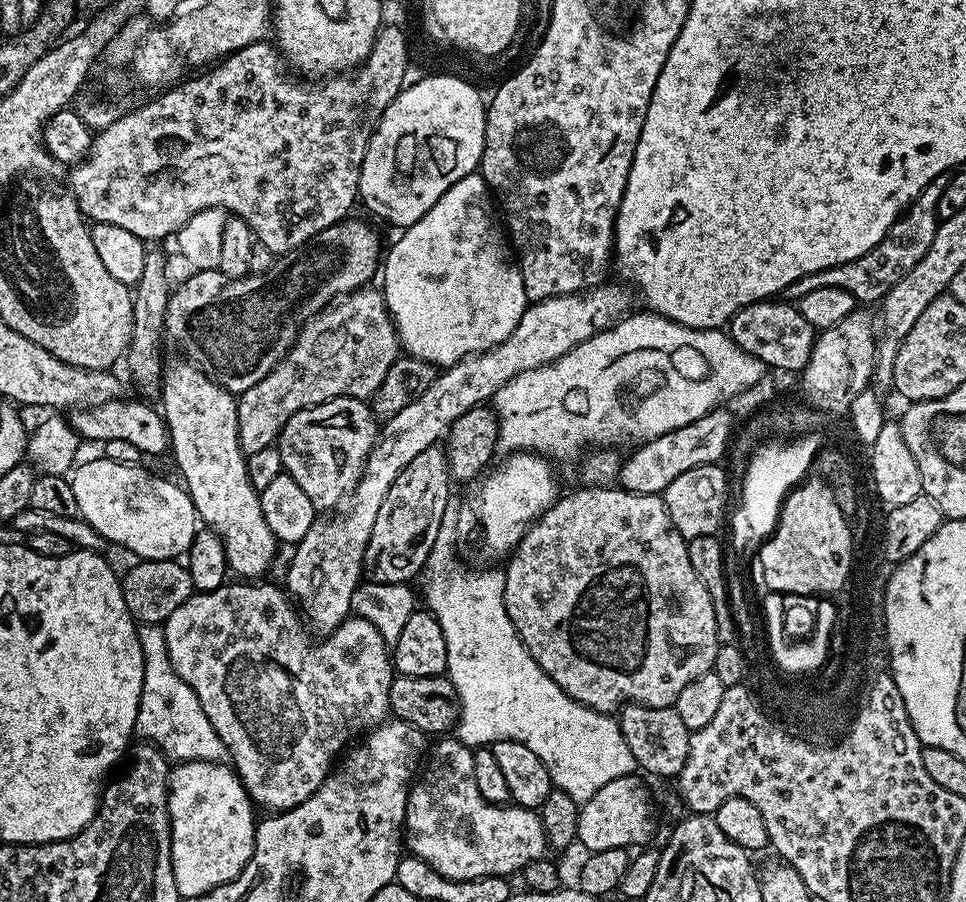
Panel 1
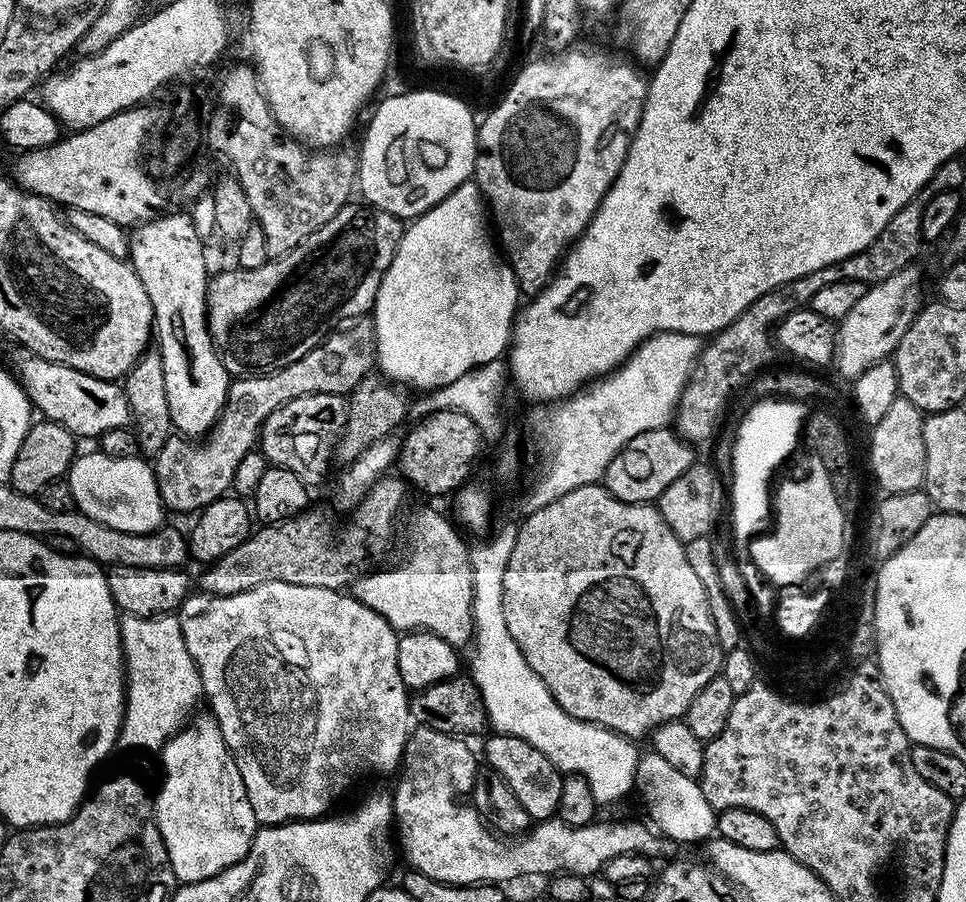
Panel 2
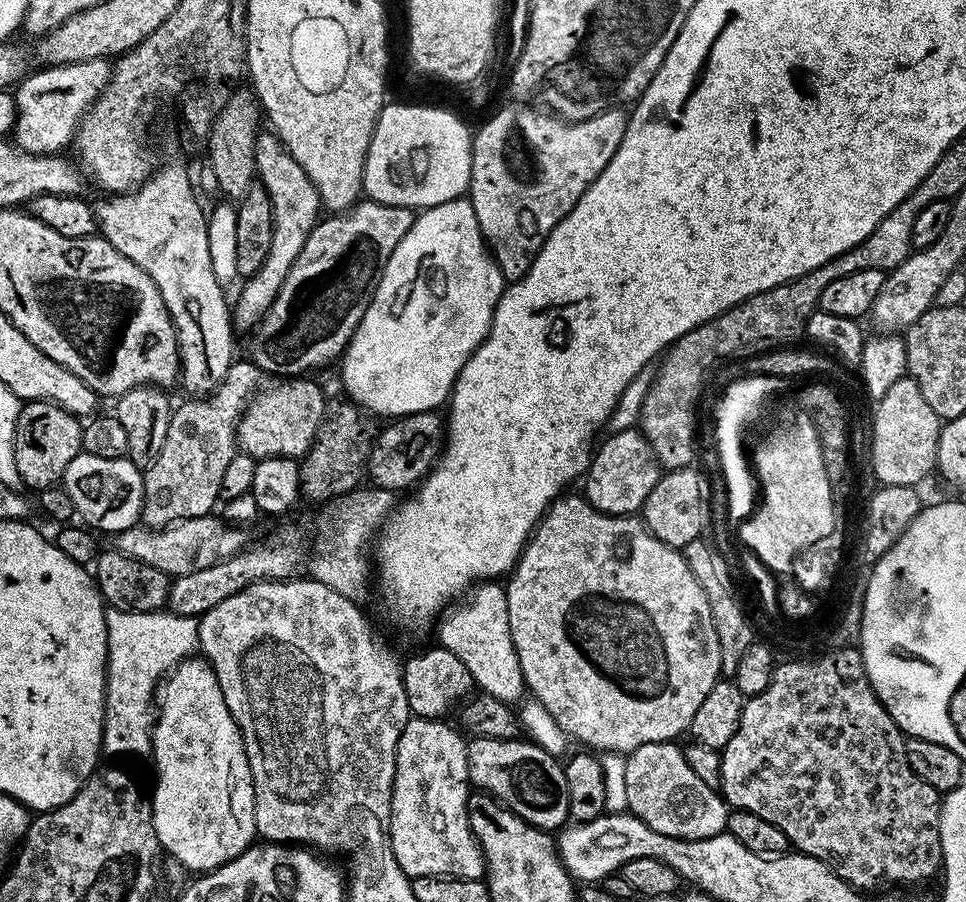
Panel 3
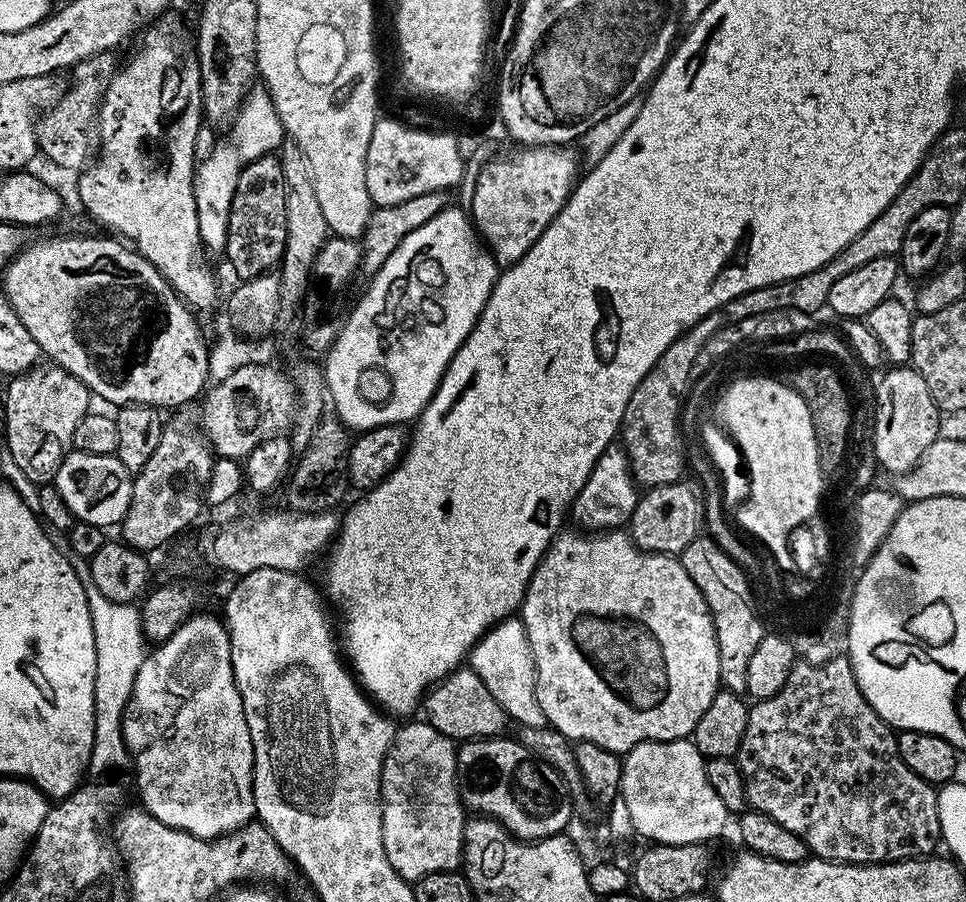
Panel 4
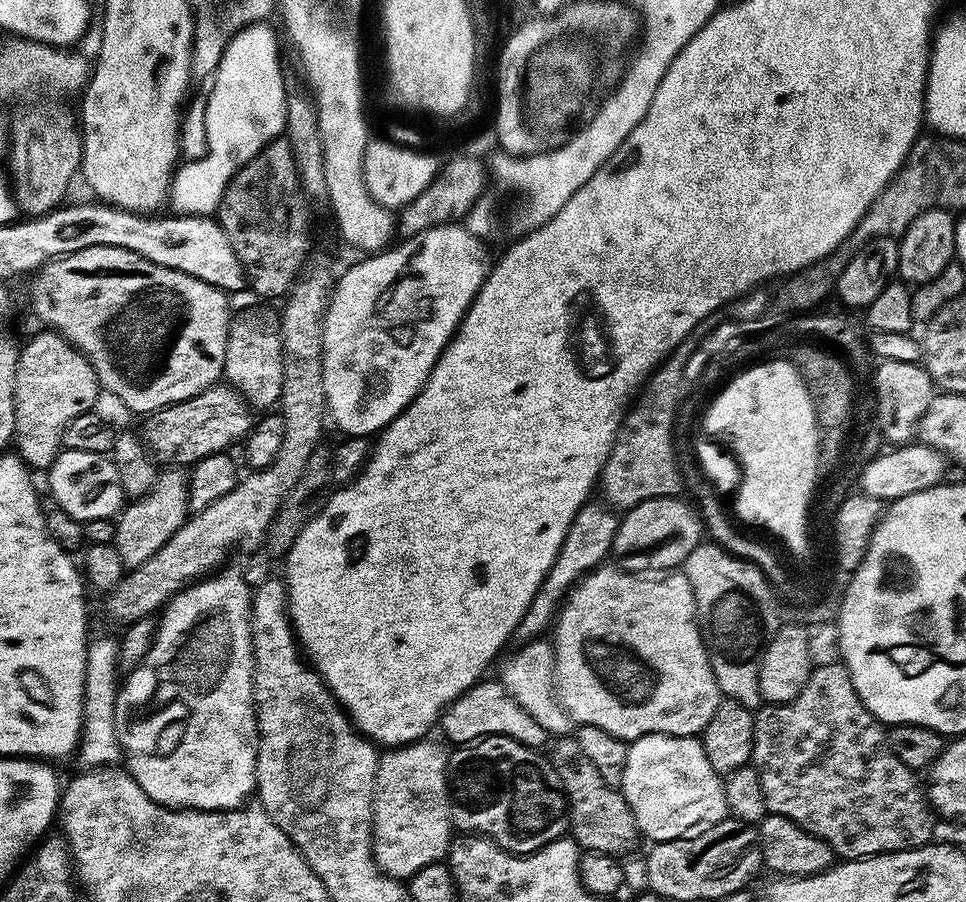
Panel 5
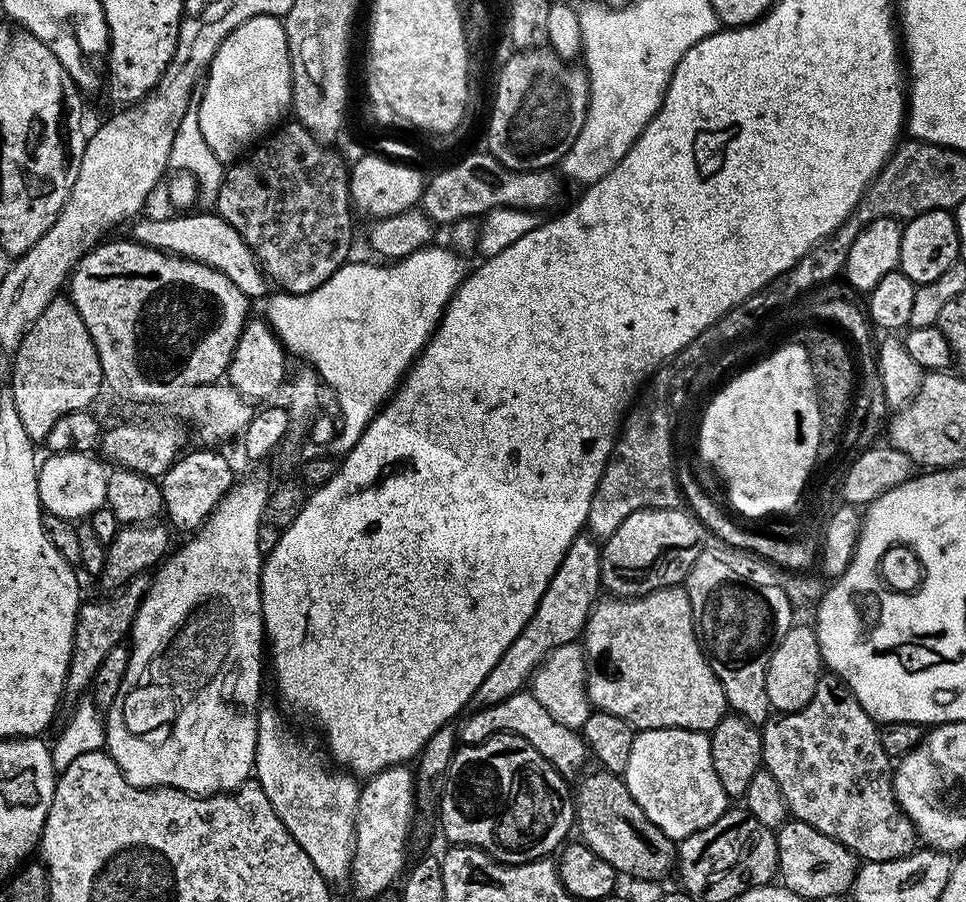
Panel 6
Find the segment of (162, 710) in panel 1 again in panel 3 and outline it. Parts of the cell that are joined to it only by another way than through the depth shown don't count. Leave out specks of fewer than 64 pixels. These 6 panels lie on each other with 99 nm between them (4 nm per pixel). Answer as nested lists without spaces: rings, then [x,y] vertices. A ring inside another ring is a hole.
[[[117,608],[105,611],[106,638],[108,639],[108,671],[104,674],[104,743],[102,752],[108,756],[152,755],[154,727],[154,697],[161,680],[176,665],[189,659],[200,646],[200,622],[194,616],[179,616],[171,610],[158,612],[127,612]]]

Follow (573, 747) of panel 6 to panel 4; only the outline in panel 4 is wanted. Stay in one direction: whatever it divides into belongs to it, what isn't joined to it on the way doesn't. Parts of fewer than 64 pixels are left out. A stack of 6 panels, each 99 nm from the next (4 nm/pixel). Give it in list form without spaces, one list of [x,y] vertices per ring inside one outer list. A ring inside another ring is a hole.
[[[461,666],[453,670],[449,676],[444,677],[439,684],[435,685],[425,695],[422,701],[423,719],[438,734],[446,734],[454,742],[467,742],[470,740],[482,740],[485,738],[496,738],[501,735],[504,727],[510,724],[508,715],[494,702],[490,690],[486,690],[482,678],[474,674],[470,666]]]

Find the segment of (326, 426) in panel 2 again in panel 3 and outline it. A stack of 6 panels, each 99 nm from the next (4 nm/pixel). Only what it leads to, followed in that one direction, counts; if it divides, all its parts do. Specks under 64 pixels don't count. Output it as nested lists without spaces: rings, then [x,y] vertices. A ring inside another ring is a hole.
[[[288,378],[276,382],[273,388],[257,391],[248,402],[240,423],[236,426],[236,442],[239,451],[245,456],[265,460],[271,456],[303,458],[308,455],[310,446],[326,415],[324,392],[312,378]]]

